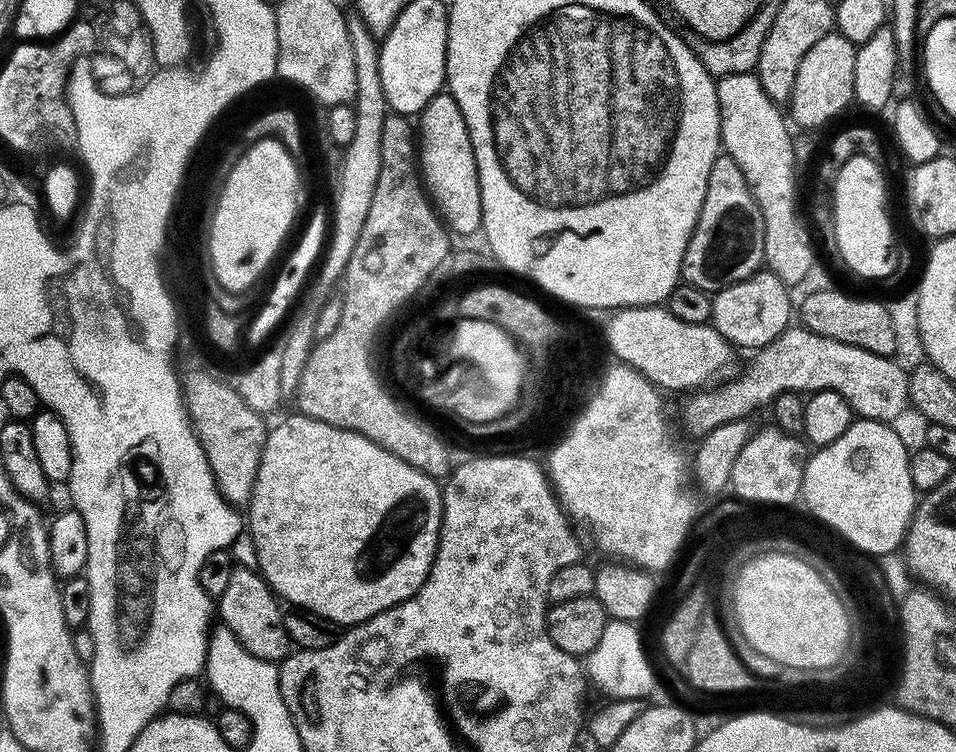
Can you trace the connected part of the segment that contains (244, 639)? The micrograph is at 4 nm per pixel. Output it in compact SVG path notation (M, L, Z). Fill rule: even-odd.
M238 566L230 578L229 585L226 586L226 591L218 597L218 620L223 627L230 630L230 634L234 634L234 638L238 638L238 642L242 642L242 646L246 646L246 650L250 650L250 654L254 654L254 658L279 662L290 652L290 641L286 626L283 625L286 612L280 607L282 607L281 601L255 567Z

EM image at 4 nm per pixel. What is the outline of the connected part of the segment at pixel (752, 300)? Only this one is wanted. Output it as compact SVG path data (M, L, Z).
M767 270L755 272L737 284L726 286L715 293L712 299L712 327L726 338L729 344L740 348L759 350L765 348L778 334L782 334L790 327L788 320L794 316L794 302L788 297L789 285L783 284L774 273Z

